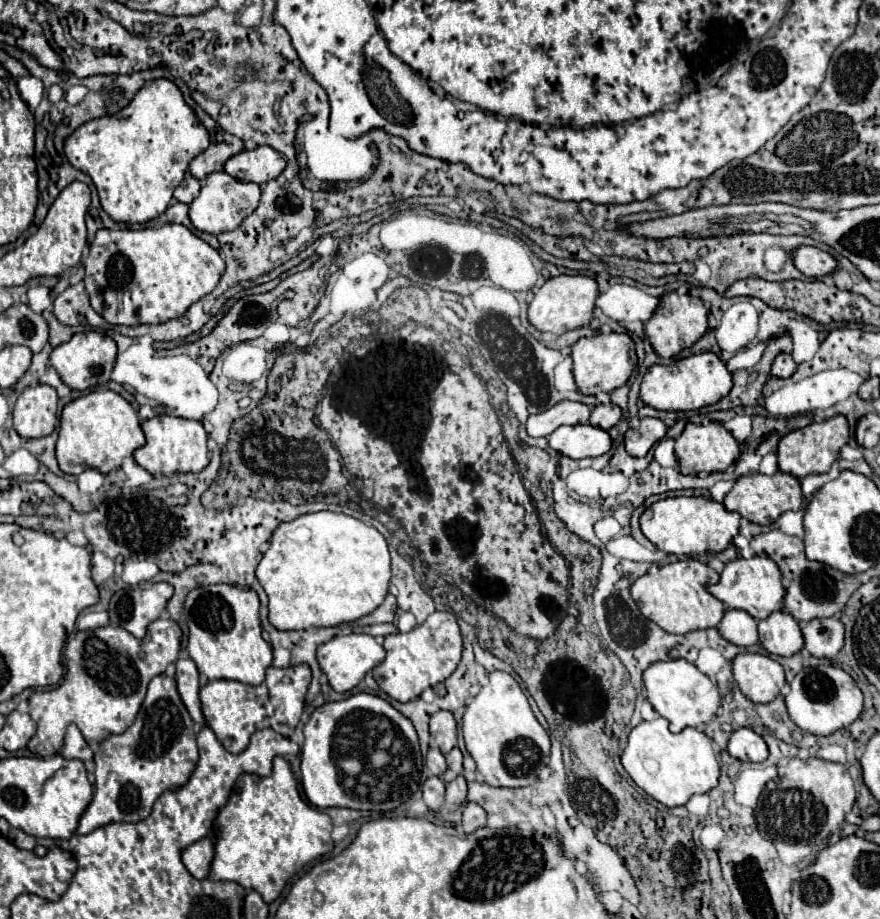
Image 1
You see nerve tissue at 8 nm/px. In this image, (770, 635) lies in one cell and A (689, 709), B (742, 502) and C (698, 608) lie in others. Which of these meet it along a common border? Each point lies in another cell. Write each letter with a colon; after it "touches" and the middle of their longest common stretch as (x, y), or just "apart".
A: apart
B: apart
C: apart

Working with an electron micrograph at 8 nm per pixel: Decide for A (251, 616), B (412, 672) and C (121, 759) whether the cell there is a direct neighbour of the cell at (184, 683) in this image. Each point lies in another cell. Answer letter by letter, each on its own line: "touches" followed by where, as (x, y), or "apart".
A: touches (194, 663)
B: apart
C: touches (182, 700)

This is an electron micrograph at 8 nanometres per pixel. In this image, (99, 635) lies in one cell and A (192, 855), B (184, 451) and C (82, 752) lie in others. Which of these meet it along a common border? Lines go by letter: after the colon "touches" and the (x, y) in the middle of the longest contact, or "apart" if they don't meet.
A: apart
B: apart
C: touches (80, 733)

